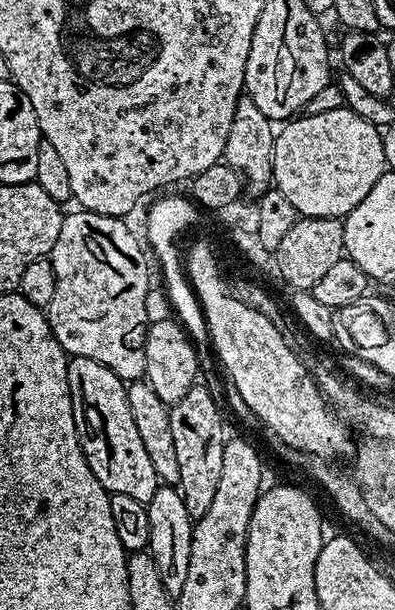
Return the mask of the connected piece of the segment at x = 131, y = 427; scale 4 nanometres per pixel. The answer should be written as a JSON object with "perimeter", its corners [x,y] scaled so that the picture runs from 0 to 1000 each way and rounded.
{"perimeter":[[[190,582],[175,590],[170,631],[180,644],[195,715],[230,775],[241,775],[268,805],[342,815],[342,821],[377,826],[382,815],[392,815],[403,787],[392,762],[382,762],[382,749],[372,749],[372,734],[352,716],[352,703],[342,703],[342,690],[332,685],[319,623],[271,605],[271,598],[230,592],[230,585]]]}

